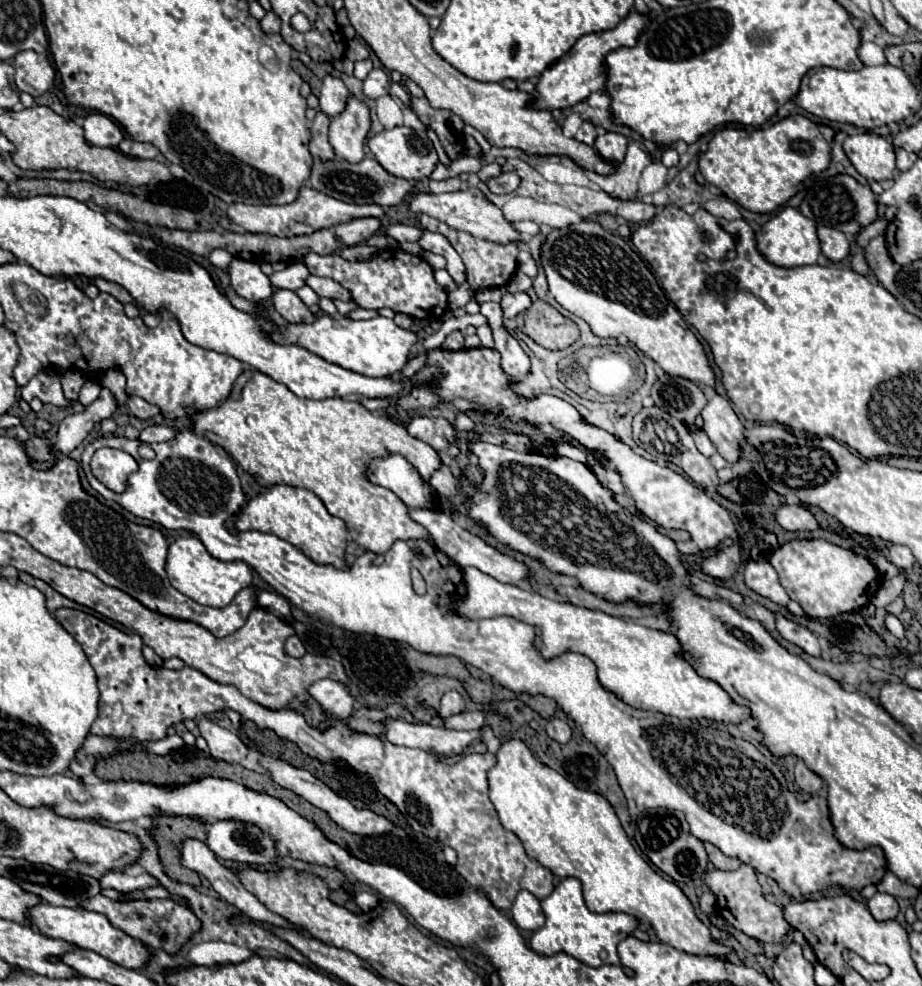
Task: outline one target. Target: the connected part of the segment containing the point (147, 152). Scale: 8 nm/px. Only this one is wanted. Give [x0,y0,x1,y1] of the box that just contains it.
[120,138,158,158]

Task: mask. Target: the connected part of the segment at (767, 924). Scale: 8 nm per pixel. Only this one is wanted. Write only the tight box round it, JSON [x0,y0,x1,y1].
[706,864,790,942]

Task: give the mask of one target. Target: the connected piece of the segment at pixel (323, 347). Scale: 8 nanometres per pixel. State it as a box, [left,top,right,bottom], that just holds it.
[272,316,418,378]

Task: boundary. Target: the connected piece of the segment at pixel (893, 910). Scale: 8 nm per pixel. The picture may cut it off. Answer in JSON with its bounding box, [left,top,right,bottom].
[866,892,898,922]

